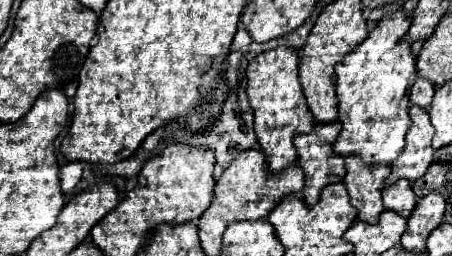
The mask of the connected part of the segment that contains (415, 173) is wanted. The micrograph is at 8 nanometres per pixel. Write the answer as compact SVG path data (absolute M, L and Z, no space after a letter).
M411 106L409 116L411 116L411 128L407 130L407 136L405 136L407 144L401 156L395 162L391 162L391 174L385 180L387 184L395 184L401 178L415 182L427 172L427 168L433 162L433 152L435 152L431 146L433 126L427 110L419 106Z

